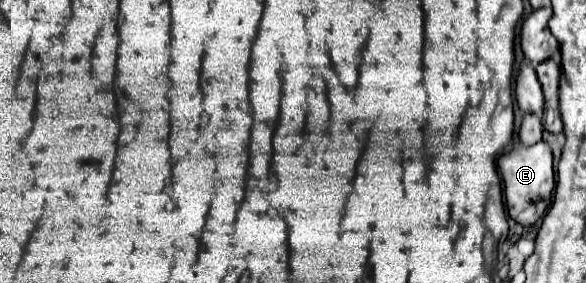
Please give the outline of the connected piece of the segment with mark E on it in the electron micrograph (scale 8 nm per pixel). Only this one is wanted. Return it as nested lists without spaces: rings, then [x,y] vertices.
[[[539,141],[531,147],[513,147],[511,151],[503,153],[497,161],[497,167],[503,177],[505,185],[505,203],[511,219],[515,219],[519,225],[535,225],[537,219],[541,219],[551,205],[551,193],[555,189],[555,177],[553,177],[553,153],[545,141]]]

